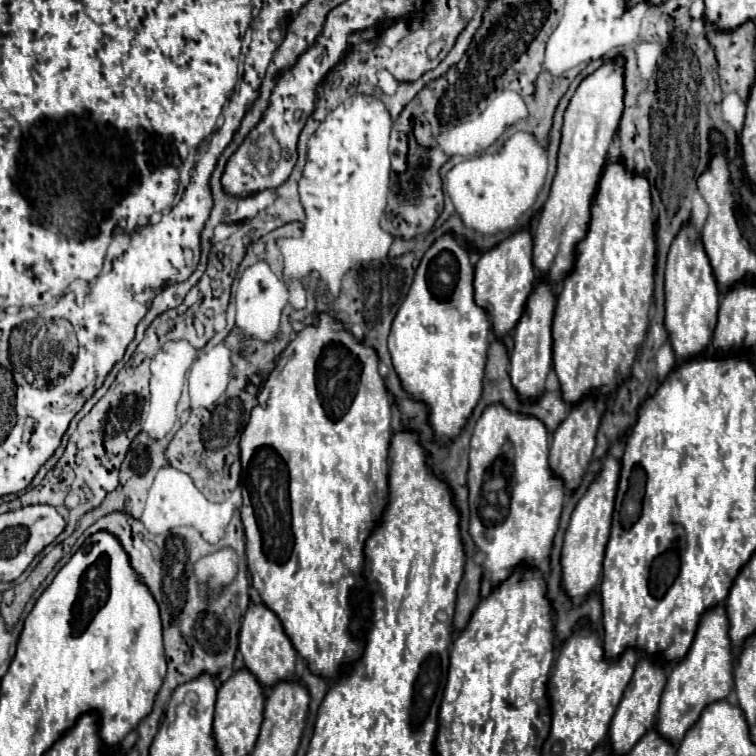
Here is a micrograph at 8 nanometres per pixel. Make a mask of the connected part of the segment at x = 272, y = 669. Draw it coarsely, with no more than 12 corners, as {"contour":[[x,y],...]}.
{"contour":[[266,606],[240,628],[244,666],[260,686],[294,680],[296,650]]}

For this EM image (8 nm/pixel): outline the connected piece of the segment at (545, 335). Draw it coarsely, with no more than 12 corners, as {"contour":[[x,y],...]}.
{"contour":[[542,282],[516,324],[510,378],[536,402],[552,368],[556,296]]}

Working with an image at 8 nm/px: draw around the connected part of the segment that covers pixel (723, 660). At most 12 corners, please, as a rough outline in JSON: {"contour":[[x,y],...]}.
{"contour":[[724,606],[702,616],[656,718],[674,746],[734,686]]}

